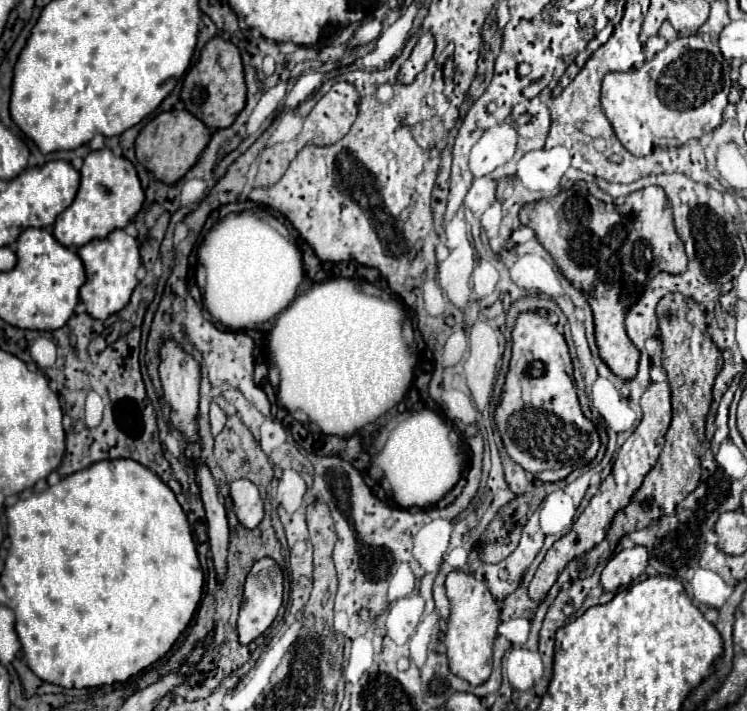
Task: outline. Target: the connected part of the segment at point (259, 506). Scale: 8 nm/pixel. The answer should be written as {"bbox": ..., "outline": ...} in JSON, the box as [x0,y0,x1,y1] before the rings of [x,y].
{"bbox":[231,479,263,529],"outline":[[[249,479],[231,483],[231,499],[235,515],[243,527],[255,529],[263,521],[263,499]]]}

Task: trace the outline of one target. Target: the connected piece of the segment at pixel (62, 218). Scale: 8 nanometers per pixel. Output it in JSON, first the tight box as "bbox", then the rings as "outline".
{"bbox":[53,147,145,249],"outline":[[[107,147],[99,151],[91,151],[83,159],[79,193],[75,201],[57,217],[53,235],[61,245],[79,249],[91,243],[93,239],[105,239],[115,229],[127,227],[141,211],[143,201],[145,201],[145,193],[141,189],[141,181],[129,159],[113,155],[113,151]]]}

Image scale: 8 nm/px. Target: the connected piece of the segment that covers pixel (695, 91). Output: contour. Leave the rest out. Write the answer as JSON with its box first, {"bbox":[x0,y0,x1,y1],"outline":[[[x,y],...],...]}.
{"bbox":[601,35,731,157],"outline":[[[691,35],[669,43],[641,69],[607,73],[601,89],[601,105],[621,145],[629,153],[645,157],[655,147],[681,147],[719,127],[731,89],[731,83],[723,81],[721,63],[723,55],[715,43]]]}

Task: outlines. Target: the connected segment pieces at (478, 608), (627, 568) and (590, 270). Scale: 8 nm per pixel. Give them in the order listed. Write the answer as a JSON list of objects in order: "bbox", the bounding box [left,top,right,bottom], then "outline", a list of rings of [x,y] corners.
[{"bbox":[445,571,501,685],"outline":[[[455,571],[447,575],[447,597],[451,601],[451,615],[449,615],[449,629],[445,633],[445,645],[447,645],[447,657],[451,671],[465,679],[469,685],[481,685],[491,675],[491,663],[493,663],[493,641],[497,637],[497,627],[501,623],[499,615],[501,609],[493,595],[489,593],[489,587],[483,579],[477,579],[471,573]]]},{"bbox":[601,545,649,591],"outline":[[[637,545],[633,549],[619,551],[603,569],[601,585],[605,591],[617,591],[621,585],[631,585],[639,579],[649,565],[649,553],[645,547]]]},{"bbox":[519,185,687,381],"outline":[[[575,185],[573,189],[561,191],[555,197],[541,199],[537,203],[527,203],[519,213],[519,219],[523,225],[535,231],[535,237],[539,239],[539,243],[553,255],[555,263],[561,267],[561,273],[569,281],[581,283],[581,291],[587,295],[587,301],[593,309],[595,337],[597,337],[601,359],[623,381],[633,379],[639,367],[639,349],[635,345],[623,345],[625,311],[639,301],[647,281],[653,279],[657,273],[667,271],[671,275],[679,275],[687,271],[685,247],[675,231],[673,209],[669,199],[661,191],[661,187],[645,187],[629,195],[621,205],[607,205],[595,199],[585,187]]]}]

